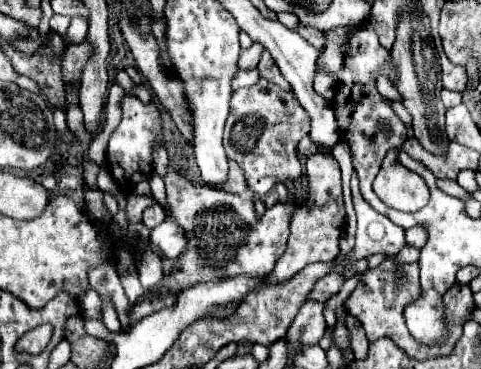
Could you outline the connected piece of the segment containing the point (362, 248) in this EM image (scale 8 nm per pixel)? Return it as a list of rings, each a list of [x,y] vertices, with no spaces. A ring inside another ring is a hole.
[[[356,174],[352,176],[352,200],[354,200],[354,210],[358,216],[358,232],[356,232],[356,246],[348,256],[338,254],[334,258],[334,272],[342,272],[346,262],[368,258],[372,254],[386,254],[386,256],[396,256],[404,248],[404,230],[392,224],[384,214],[378,214],[372,210],[362,194],[358,192],[358,178]]]

